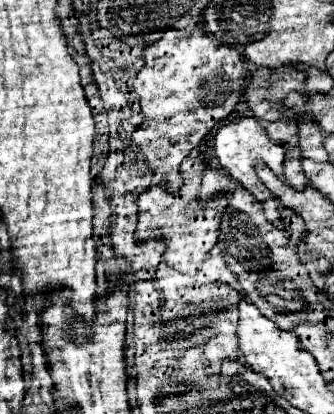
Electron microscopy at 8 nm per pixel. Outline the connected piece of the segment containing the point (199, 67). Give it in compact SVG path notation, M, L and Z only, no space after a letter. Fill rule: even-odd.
M168 29L160 41L154 41L144 49L144 67L134 79L134 93L140 97L140 113L144 115L142 125L132 133L132 145L144 155L144 163L162 181L166 181L166 193L178 193L182 185L182 177L178 173L182 159L204 139L204 135L222 119L226 119L234 105L238 103L240 95L246 87L248 67L242 55L220 41L212 41L206 37L206 31L192 31L192 33L174 33Z

